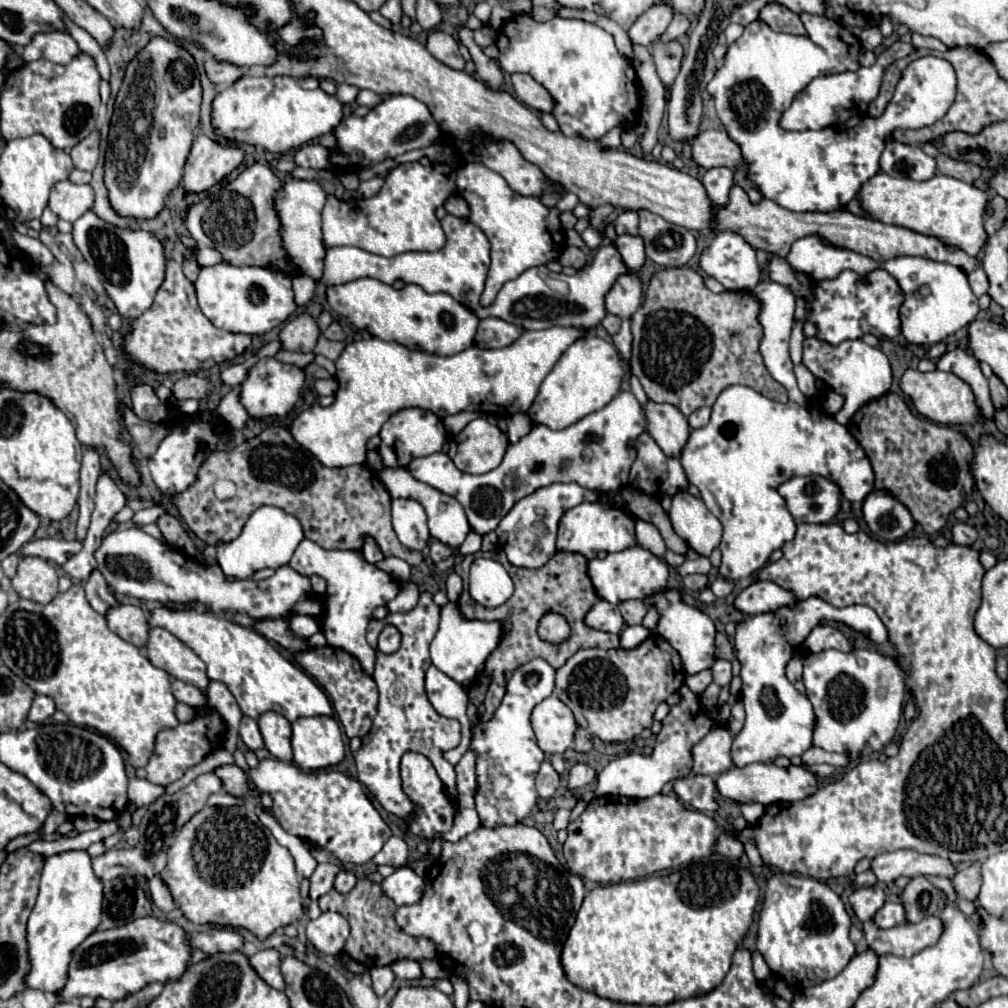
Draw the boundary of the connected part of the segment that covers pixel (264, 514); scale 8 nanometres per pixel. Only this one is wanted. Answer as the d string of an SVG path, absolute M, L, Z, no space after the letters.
M259 507L249 521L245 523L241 535L237 539L233 539L231 543L223 543L219 541L215 545L217 549L217 563L221 567L221 571L227 577L235 577L235 579L249 579L255 571L265 569L265 567L273 567L279 569L283 565L287 565L297 549L297 545L305 539L303 535L303 527L299 523L297 517L293 517L291 513L279 509L279 507Z

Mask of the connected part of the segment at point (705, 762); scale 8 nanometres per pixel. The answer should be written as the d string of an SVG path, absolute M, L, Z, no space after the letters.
M717 727L715 731L711 731L707 737L703 737L703 741L699 741L699 745L695 745L693 773L717 777L719 773L731 769L731 745L733 735L727 727Z

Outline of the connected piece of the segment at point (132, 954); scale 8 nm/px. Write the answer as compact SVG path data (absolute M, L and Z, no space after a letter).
M153 915L135 919L123 927L95 931L73 953L69 979L61 999L67 1001L73 997L89 995L93 999L105 997L109 1001L121 1001L155 981L179 981L191 965L191 953L193 947L189 945L189 933L173 921Z

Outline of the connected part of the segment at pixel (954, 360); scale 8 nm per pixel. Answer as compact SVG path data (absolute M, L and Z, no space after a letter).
M953 349L947 351L945 355L939 357L937 361L937 369L939 371L949 371L955 373L957 377L961 377L963 381L967 381L975 393L975 399L979 401L979 409L983 413L983 417L993 417L993 405L989 399L989 387L987 387L987 379L981 373L979 361L975 359L973 353L965 351L965 349Z

